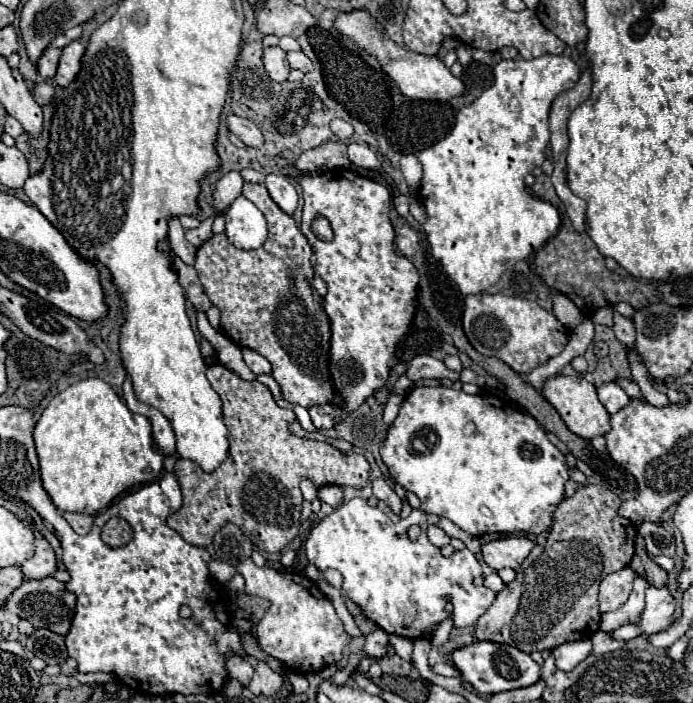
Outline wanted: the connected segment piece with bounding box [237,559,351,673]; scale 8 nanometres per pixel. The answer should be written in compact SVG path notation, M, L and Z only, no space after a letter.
M245 559L237 565L237 573L245 579L245 593L265 597L271 601L269 611L257 625L257 639L261 649L279 659L285 667L295 671L315 673L327 665L335 665L343 657L345 645L351 641L341 619L337 617L331 601L319 591L319 587L289 571L275 571L271 567L257 567L253 559Z

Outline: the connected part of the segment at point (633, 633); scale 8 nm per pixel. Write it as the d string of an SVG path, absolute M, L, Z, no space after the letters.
M649 587L647 605L641 615L641 621L635 625L619 627L617 631L611 633L611 637L629 641L639 635L651 635L651 633L665 631L673 621L673 611L675 611L675 599L669 593L669 589L667 587Z

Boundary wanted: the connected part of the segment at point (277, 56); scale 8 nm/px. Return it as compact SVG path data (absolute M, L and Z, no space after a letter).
M265 47L263 49L263 67L273 81L279 81L279 83L287 81L287 75L291 69L287 65L285 55L287 53L281 47Z

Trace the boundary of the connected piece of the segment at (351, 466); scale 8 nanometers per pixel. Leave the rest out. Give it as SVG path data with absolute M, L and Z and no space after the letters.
M221 363L207 367L207 379L221 395L231 451L227 461L213 473L203 473L195 461L177 459L175 475L183 491L183 507L167 519L167 525L187 543L207 547L225 523L235 523L253 545L277 553L297 537L303 503L299 483L303 479L313 481L313 485L347 485L355 489L367 485L371 467L363 455L345 455L325 441L293 435L289 431L289 425L297 419L293 409L279 407L269 387L257 379L245 381Z

